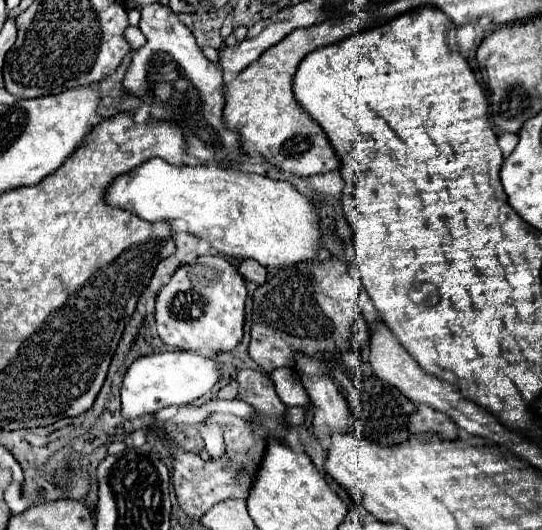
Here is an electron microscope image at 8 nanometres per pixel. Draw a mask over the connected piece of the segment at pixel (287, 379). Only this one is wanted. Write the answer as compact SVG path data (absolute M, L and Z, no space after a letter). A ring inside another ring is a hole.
M282 367L282 369L276 369L270 377L276 385L276 393L282 399L282 403L292 405L292 407L294 405L304 407L310 403L310 397L306 395L306 389L304 389L300 377L296 375L296 371Z

